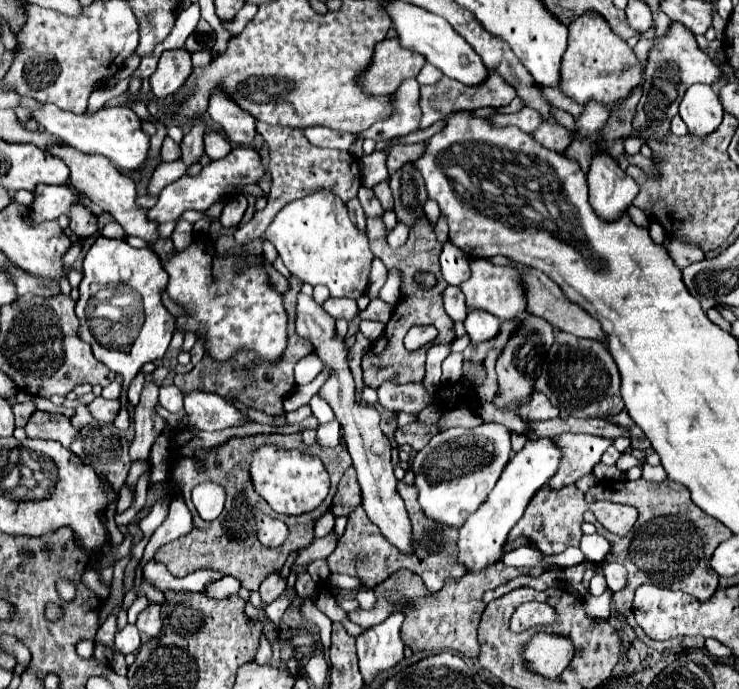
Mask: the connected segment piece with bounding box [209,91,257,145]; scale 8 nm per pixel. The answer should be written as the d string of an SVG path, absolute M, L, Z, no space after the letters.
M213 91L211 99L209 99L209 117L223 127L223 131L227 133L229 141L237 143L237 145L251 145L257 129L255 129L255 119L245 113L243 109L239 109L225 93L221 91Z

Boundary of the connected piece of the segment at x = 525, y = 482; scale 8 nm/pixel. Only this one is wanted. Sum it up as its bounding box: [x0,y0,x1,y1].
[457,439,559,573]

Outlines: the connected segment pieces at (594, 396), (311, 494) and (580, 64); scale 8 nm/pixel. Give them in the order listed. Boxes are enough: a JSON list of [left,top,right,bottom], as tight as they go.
[[535,331,623,417],[251,447,329,515],[559,11,643,105]]

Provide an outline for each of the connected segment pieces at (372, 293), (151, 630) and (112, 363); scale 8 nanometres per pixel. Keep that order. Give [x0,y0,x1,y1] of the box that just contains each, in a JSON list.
[[367,257,387,299],[137,603,161,637],[75,237,173,385]]

